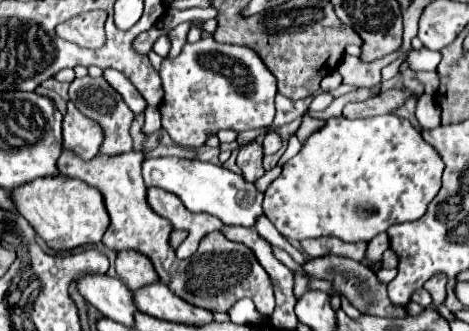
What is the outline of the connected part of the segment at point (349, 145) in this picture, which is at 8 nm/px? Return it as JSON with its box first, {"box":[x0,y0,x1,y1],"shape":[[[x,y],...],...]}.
{"box":[263,114,441,242],"shape":[[[395,114],[365,120],[349,120],[345,116],[329,118],[323,128],[305,140],[299,154],[283,166],[281,176],[265,190],[263,212],[289,240],[335,236],[343,242],[369,242],[393,224],[419,220],[441,188],[441,174],[441,156],[405,118]]]}

